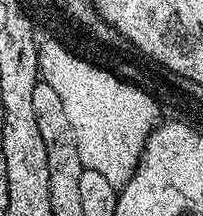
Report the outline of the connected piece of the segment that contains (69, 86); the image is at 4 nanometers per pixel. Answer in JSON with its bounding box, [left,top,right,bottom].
[38,39,155,187]

